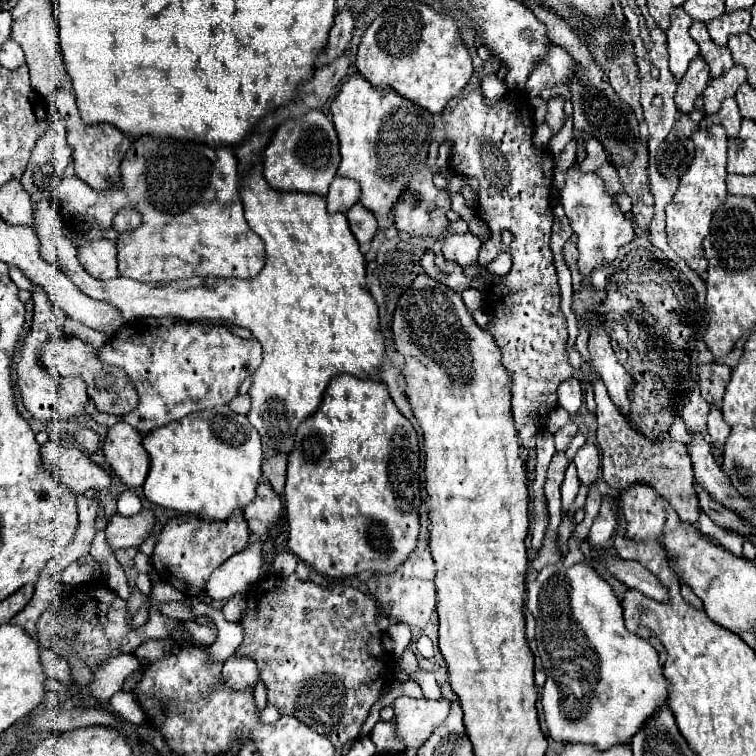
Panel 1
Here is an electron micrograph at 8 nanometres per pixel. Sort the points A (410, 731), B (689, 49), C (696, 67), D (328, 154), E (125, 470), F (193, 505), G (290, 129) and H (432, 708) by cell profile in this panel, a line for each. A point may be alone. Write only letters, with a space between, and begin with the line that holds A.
A H
B
C
D G
E
F

